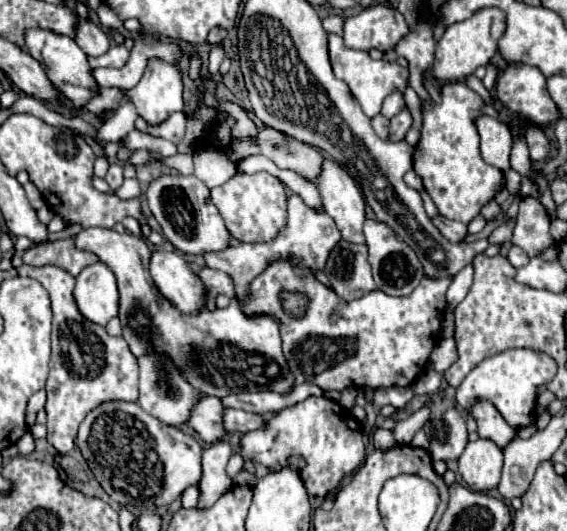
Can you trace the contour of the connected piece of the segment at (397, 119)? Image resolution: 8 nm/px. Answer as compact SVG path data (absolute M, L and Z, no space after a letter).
M405 107L401 113L397 113L393 119L391 119L391 127L389 127L389 131L391 131L391 141L401 141L401 139L405 139L405 135L407 135L407 131L409 131L409 127L411 127L411 113L409 113L409 109Z

